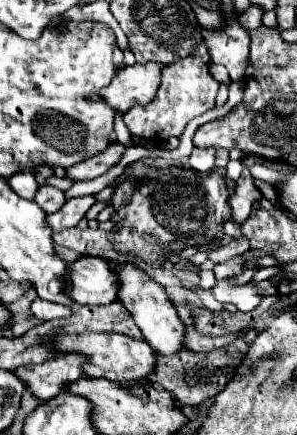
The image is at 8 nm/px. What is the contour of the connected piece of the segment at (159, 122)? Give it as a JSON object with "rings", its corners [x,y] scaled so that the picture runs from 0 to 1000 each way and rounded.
{"rings":[[[694,99],[667,103],[667,113],[653,113],[653,122],[640,122],[640,131],[620,131],[613,140],[593,140],[579,149],[552,149],[545,186],[539,186],[539,200],[532,200],[519,228],[498,241],[444,246],[418,264],[418,283],[438,297],[438,306],[458,315],[478,315],[519,333],[559,329],[579,310],[606,315],[640,274],[653,274],[721,246],[721,228],[727,228],[741,191],[727,182],[714,182],[714,172],[700,168],[700,149],[707,149],[707,126],[700,126]]]}

